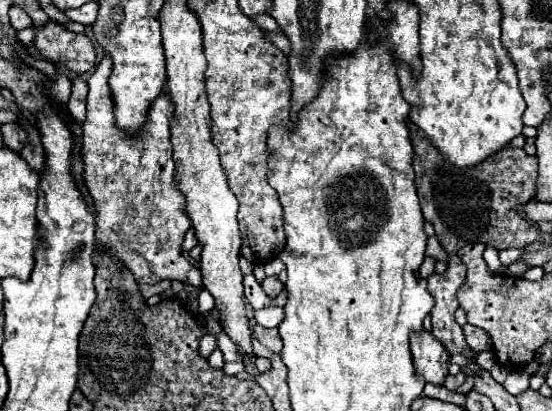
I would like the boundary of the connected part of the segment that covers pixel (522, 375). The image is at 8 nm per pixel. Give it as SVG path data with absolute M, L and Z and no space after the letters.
M511 371L503 383L503 387L507 391L511 391L511 395L519 395L529 387L529 373L525 371Z

